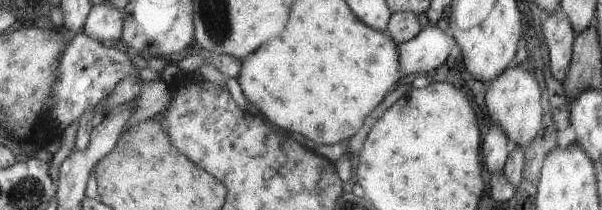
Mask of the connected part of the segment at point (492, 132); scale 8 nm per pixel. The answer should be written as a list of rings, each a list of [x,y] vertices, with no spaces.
[[[491,123],[484,136],[482,149],[484,150],[484,166],[486,175],[494,175],[503,170],[503,166],[513,149],[507,135],[498,126]]]

